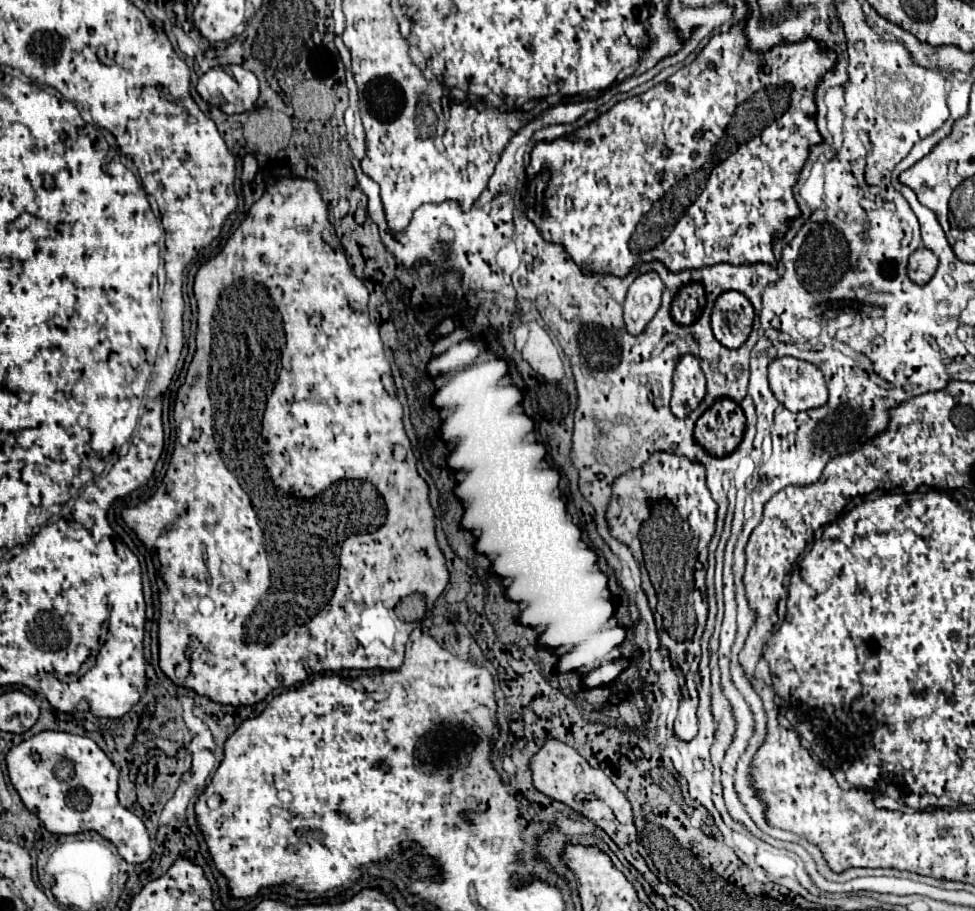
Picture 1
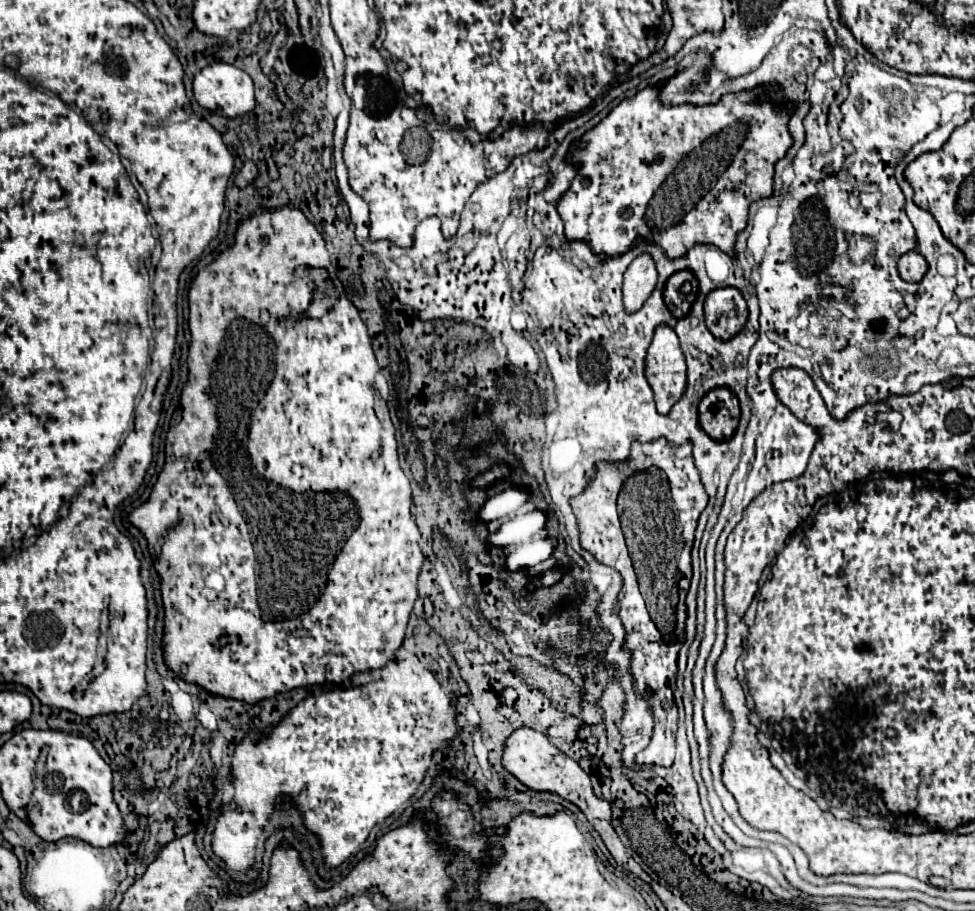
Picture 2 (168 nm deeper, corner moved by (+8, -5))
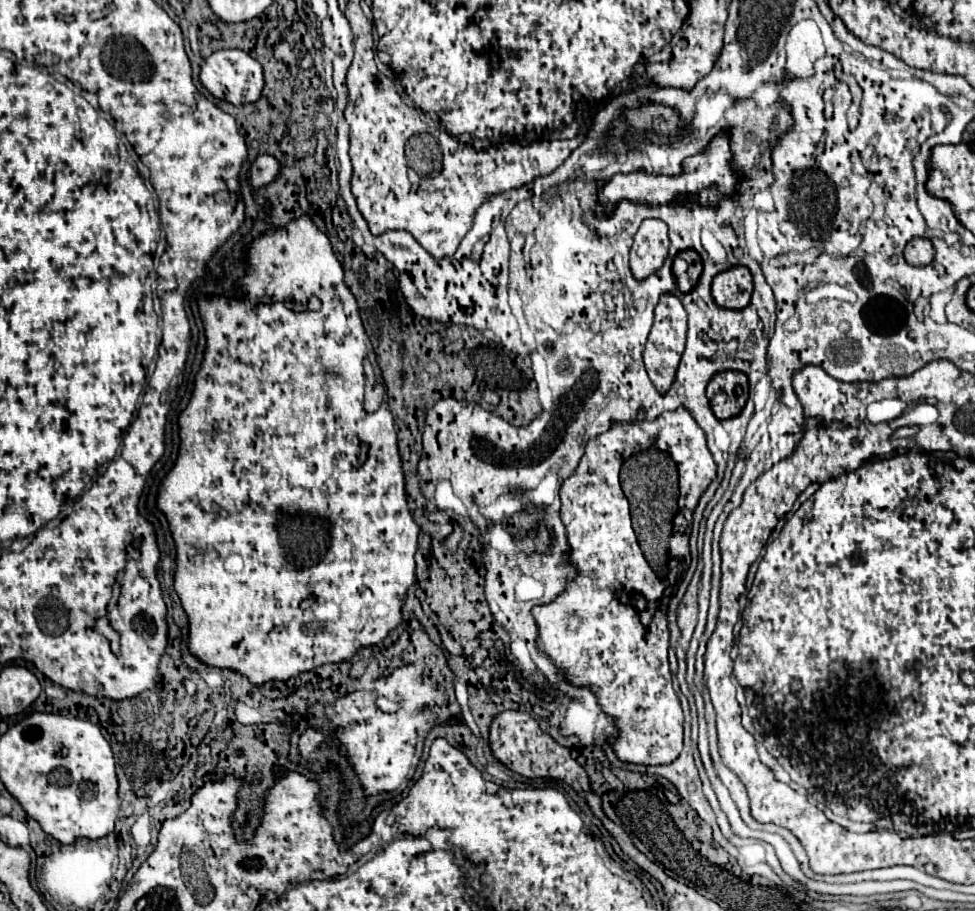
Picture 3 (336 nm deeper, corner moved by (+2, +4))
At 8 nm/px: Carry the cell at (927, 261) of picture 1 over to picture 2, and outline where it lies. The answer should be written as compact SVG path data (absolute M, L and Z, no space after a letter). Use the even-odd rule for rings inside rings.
M910 250L906 252L904 256L900 256L898 260L898 272L900 272L900 278L906 280L906 282L920 282L924 278L928 270L928 264L924 260L924 256L916 250Z

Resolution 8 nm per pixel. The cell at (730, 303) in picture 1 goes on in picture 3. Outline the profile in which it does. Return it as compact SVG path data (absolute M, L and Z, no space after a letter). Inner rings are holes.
M734 265L718 273L712 281L712 295L720 307L744 309L752 295L752 275L748 267Z

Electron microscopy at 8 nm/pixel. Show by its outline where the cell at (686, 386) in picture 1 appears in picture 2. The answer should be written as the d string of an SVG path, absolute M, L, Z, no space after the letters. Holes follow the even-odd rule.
M658 326L654 334L646 356L646 378L652 386L658 412L668 414L688 384L686 360L678 336L670 326Z

